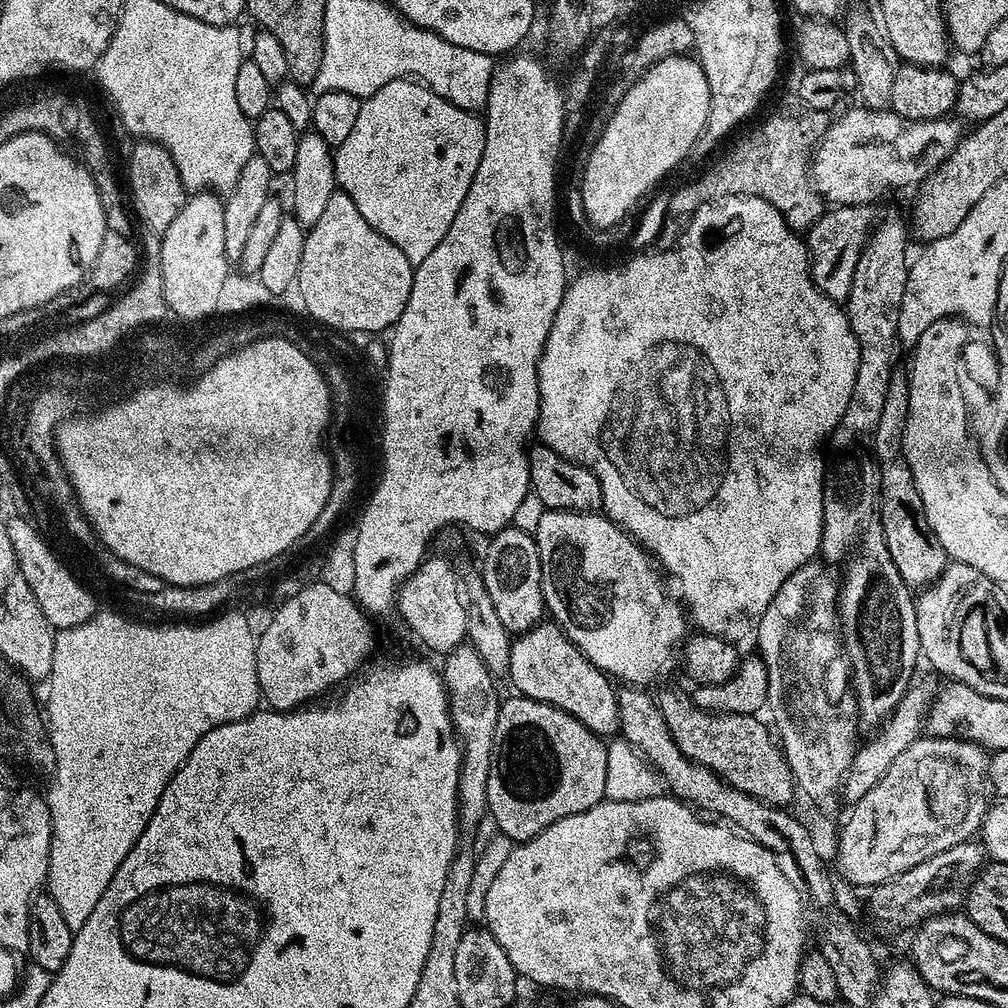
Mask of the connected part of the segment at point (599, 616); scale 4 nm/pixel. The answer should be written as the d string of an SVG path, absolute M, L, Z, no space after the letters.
M545 510L534 535L547 615L587 660L628 686L649 686L670 675L690 624L681 601L664 589L665 577L652 557L596 510Z

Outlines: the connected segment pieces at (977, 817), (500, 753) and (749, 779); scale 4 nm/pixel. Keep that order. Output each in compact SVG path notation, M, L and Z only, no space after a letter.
M938 738L938 742L950 742L954 746L942 746L936 748L928 760L928 768L922 778L922 792L924 792L924 804L930 814L930 818L938 826L938 838L948 838L950 846L967 844L980 831L980 825L984 822L984 813L990 807L990 800L984 797L984 791L989 791L988 762L989 753L980 745L965 740L950 738Z
M512 694L512 697L501 699L500 709L498 710L498 722L494 726L494 742L492 743L492 757L490 758L490 774L486 778L486 798L488 799L487 815L492 816L492 820L497 824L499 835L508 837L513 842L523 842L532 840L538 834L542 834L542 830L546 830L554 822L558 822L562 818L566 818L570 814L578 814L590 810L605 799L606 786L606 754L608 753L607 743L601 737L596 736L589 728L582 726L582 722L578 722L578 718L574 718L570 714L566 714L566 710L558 710L554 706L550 706L546 702L538 702L529 696Z
M664 688L655 693L654 699L678 750L688 760L710 769L734 790L753 796L763 804L788 806L794 793L792 772L769 725L764 725L759 715L708 712L699 708L686 690L678 688Z

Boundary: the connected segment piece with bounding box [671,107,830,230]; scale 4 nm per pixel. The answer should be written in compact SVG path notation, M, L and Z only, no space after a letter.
M801 107L799 111L776 112L773 116L766 117L761 124L754 125L749 132L741 131L741 136L697 180L692 180L671 193L671 211L684 218L695 212L699 204L704 204L715 196L757 196L778 209L793 230L807 230L826 211L824 197L816 193L816 187L812 185L810 153L824 136L830 116L828 112L817 108Z

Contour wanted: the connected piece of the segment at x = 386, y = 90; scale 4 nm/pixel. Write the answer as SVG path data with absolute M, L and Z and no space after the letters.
M415 79L391 80L361 103L358 118L354 122L354 130L350 130L346 142L335 145L336 182L339 191L351 198L354 206L358 206L362 218L366 218L366 222L370 222L370 226L374 226L374 230L378 230L380 234L390 238L390 242L394 242L394 246L398 246L398 250L402 250L402 254L406 254L406 258L413 266L420 266L434 250L434 246L438 246L442 242L442 238L446 238L446 230L450 230L450 222L454 222L454 218L466 198L466 190L470 190L470 182L474 182L474 174L478 170L478 162L482 162L484 149L484 121L475 111L459 108L454 102L450 102L436 94L434 90L430 90L427 84L419 83Z

